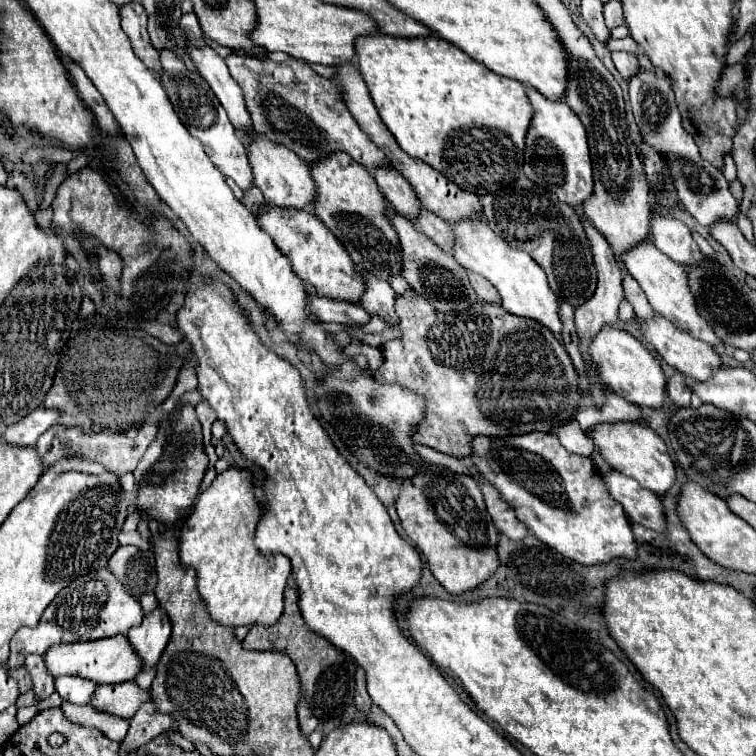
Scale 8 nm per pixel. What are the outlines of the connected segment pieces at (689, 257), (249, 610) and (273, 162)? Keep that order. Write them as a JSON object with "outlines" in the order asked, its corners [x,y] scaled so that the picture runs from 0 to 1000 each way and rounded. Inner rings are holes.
{"outlines":[[[[864,282],[861,287],[864,287],[861,319],[872,332],[877,332],[882,340],[888,340],[903,353],[930,348],[930,335],[917,319],[917,311],[909,298],[903,298],[890,287],[869,284],[869,282]]],[[[300,618],[292,628],[287,628],[258,665],[255,679],[247,684],[239,702],[239,745],[245,750],[255,750],[263,766],[263,784],[276,803],[276,811],[284,824],[295,829],[313,832],[319,827],[364,827],[374,811],[374,782],[385,761],[385,745],[377,734],[364,731],[358,737],[348,734],[337,718],[337,697],[343,692],[345,673],[343,663],[335,655],[335,628],[316,618]]],[[[343,176],[335,179],[332,192],[327,192],[327,205],[335,221],[337,245],[348,253],[351,263],[366,274],[388,274],[388,276],[403,276],[417,269],[419,253],[417,239],[411,234],[409,218],[401,216],[390,202],[374,197],[372,192],[358,192],[353,181],[343,181]]]]}

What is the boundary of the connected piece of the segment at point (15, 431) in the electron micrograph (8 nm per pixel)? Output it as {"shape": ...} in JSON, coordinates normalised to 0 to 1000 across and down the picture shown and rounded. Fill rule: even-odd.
{"shape":[[[52,538],[46,546],[38,546],[30,552],[30,557],[15,562],[7,573],[1,573],[4,581],[12,581],[17,589],[46,589],[46,583],[78,554],[78,541],[60,541]]]}

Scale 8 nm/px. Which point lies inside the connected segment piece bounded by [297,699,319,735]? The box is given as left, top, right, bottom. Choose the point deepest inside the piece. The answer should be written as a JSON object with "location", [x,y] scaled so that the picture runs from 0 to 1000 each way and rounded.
{"location":[407,954]}

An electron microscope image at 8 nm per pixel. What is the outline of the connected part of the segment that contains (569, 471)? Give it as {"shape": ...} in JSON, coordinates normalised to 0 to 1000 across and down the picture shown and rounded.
{"shape":[[[697,573],[697,575],[681,575],[681,578],[628,578],[628,581],[631,581],[631,583],[626,583],[628,599],[626,599],[623,604],[626,604],[628,615],[634,618],[634,623],[639,626],[642,636],[649,639],[652,644],[657,644],[657,647],[663,649],[663,657],[681,671],[687,687],[689,687],[689,689],[700,697],[700,702],[705,702],[708,710],[713,710],[724,724],[739,729],[745,737],[750,737],[750,739],[755,739],[755,742],[761,742],[761,745],[766,745],[766,747],[795,747],[795,745],[806,745],[806,742],[819,739],[819,737],[827,737],[827,739],[840,739],[840,737],[843,737],[843,718],[840,718],[840,708],[837,708],[832,684],[827,681],[824,668],[816,665],[816,663],[806,655],[806,647],[803,647],[803,642],[800,642],[798,634],[795,634],[795,626],[790,623],[790,618],[784,615],[784,610],[782,610],[779,604],[769,604],[769,602],[753,599],[753,597],[739,586],[739,581],[737,581],[734,575],[726,575],[726,573]]]}

